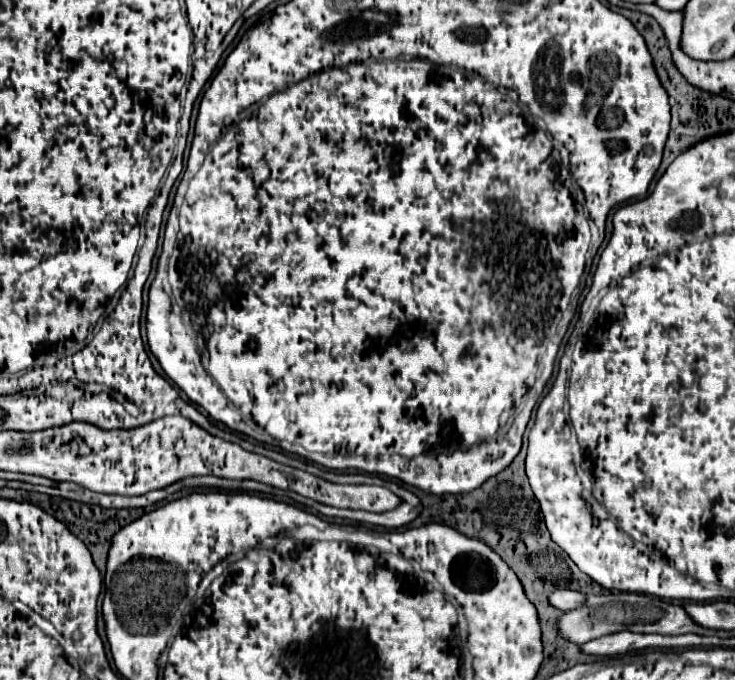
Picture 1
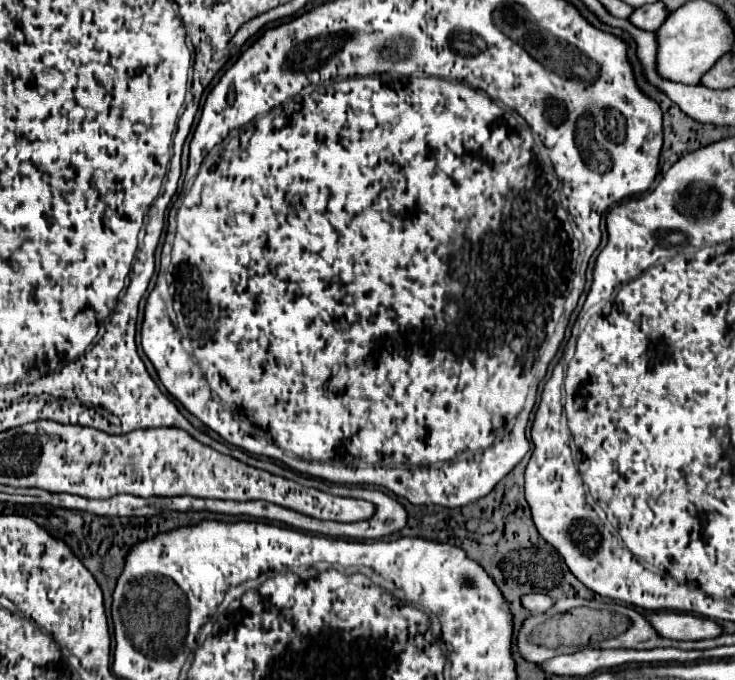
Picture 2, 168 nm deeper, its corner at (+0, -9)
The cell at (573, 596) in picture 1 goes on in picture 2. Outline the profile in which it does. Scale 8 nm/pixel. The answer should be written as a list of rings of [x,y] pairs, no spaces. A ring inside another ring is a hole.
[[[525,594],[521,596],[521,606],[531,614],[539,614],[547,610],[547,606],[551,606],[551,598],[545,594]]]

